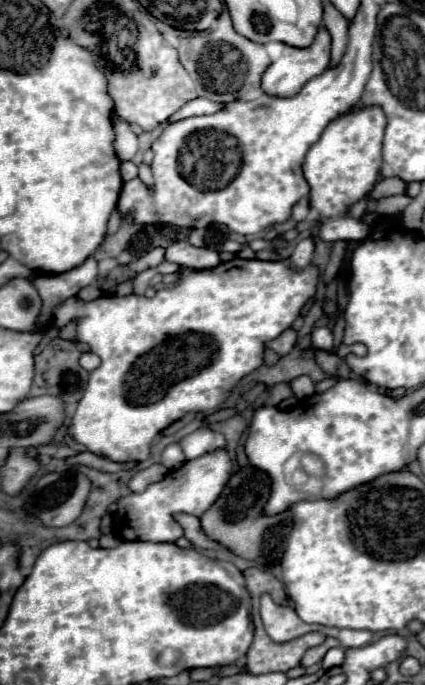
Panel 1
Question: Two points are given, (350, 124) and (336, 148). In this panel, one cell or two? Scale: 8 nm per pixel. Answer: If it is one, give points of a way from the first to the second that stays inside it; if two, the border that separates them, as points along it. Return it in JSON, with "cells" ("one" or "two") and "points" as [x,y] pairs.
{"cells":"one","points":[[333,132]]}

